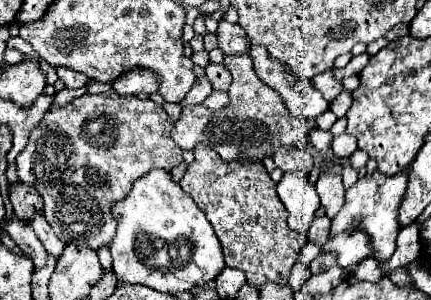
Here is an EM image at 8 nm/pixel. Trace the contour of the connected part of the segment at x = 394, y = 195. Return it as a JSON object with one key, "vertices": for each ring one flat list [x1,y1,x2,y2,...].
{"vertices":[[408,169,398,173,398,175,384,175,380,171,374,171,372,175,362,177,356,185,352,185,346,191,346,203,344,203,342,211,332,219,332,237,346,231,350,225,354,225,356,219,360,219,358,229,362,229,370,235,374,257,378,261,390,259,390,255,396,249,396,237,398,237,398,231,400,231,396,211,402,205,406,187,408,187]]}

